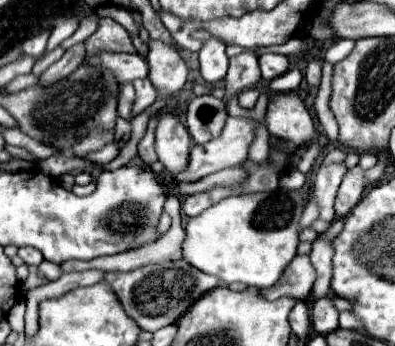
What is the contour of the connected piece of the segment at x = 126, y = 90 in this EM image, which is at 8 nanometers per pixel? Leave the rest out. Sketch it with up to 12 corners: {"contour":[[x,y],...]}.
{"contour":[[130,82],[122,84],[118,116],[132,120],[136,90]]}

